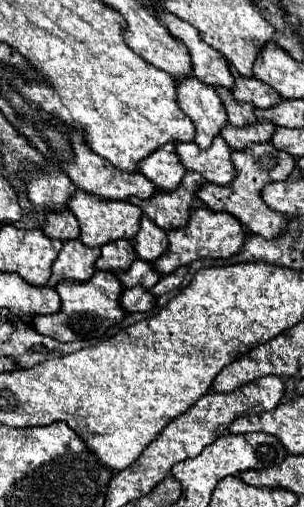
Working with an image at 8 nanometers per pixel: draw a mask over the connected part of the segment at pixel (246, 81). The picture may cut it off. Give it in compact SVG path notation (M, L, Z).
M232 64L230 66L230 72L234 76L234 88L232 88L232 96L238 100L238 102L252 102L256 108L270 108L270 106L276 106L276 102L280 102L282 98L272 90L268 88L266 84L258 82L256 78L246 78L242 76Z

